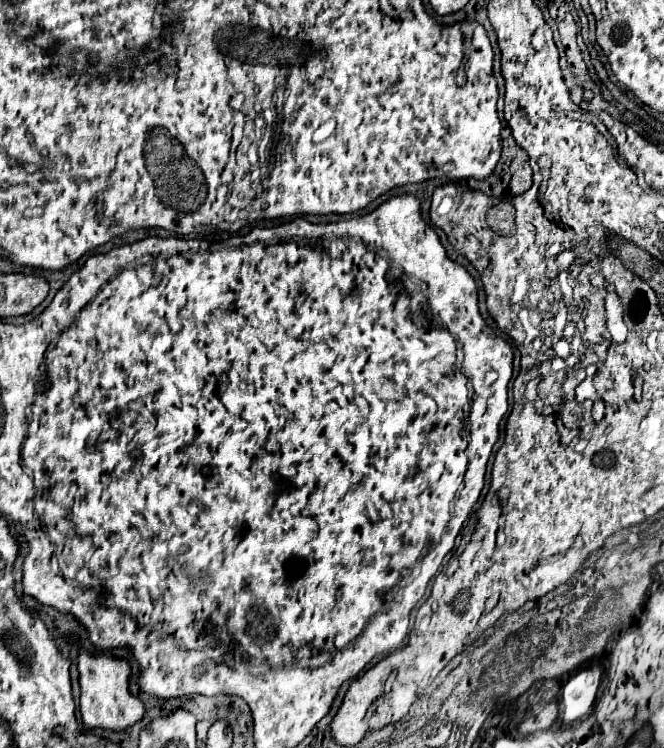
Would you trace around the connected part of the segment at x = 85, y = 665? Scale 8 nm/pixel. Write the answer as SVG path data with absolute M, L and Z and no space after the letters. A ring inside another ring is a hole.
M80 651L78 657L78 671L80 671L80 711L82 721L88 729L126 729L144 717L144 705L128 691L128 677L130 665L126 659L114 657L92 657L86 651Z

